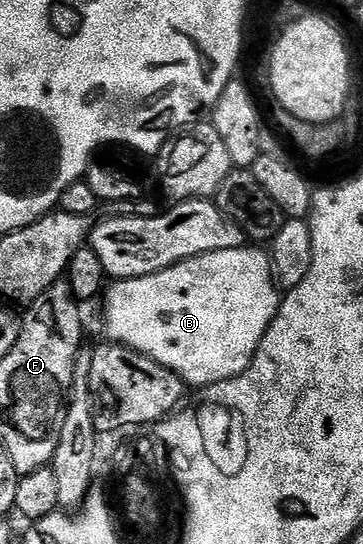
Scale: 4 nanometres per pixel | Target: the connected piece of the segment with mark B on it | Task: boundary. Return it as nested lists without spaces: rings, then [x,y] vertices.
[[[244,248],[241,250],[226,250],[225,252],[209,252],[208,254],[197,256],[196,258],[190,258],[184,262],[178,262],[176,266],[170,266],[156,274],[141,276],[140,278],[125,278],[116,281],[112,286],[115,287],[113,287],[112,290],[110,287],[110,289],[106,291],[105,299],[107,298],[107,307],[103,310],[103,322],[107,325],[106,337],[118,345],[128,346],[137,352],[141,352],[145,356],[149,356],[157,364],[161,364],[165,368],[172,370],[176,376],[183,379],[188,387],[199,386],[198,388],[216,386],[219,382],[224,382],[230,378],[236,378],[238,374],[244,374],[249,368],[249,364],[253,360],[253,356],[257,352],[261,340],[265,336],[269,324],[273,324],[273,320],[279,311],[279,303],[281,301],[281,291],[279,287],[276,286],[275,278],[271,274],[271,259],[268,251],[263,248]]]

